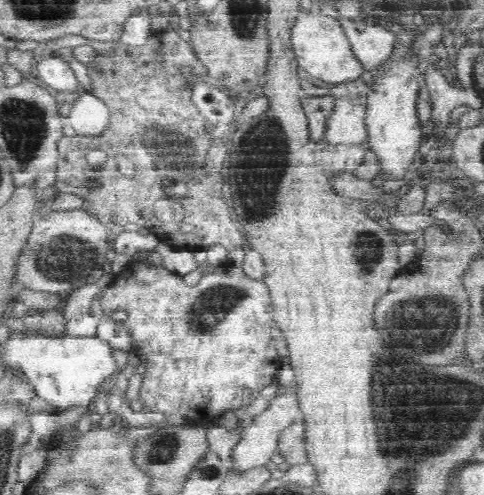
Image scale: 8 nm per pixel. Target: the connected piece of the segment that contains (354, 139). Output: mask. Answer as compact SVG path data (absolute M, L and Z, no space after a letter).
M363 72L352 80L330 83L330 93L336 100L336 108L329 118L329 131L323 144L352 146L370 140L365 120L373 72Z

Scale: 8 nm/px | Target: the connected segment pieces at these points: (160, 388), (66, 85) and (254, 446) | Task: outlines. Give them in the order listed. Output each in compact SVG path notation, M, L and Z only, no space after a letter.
M134 259L119 273L115 275L114 282L105 288L100 295L100 304L104 313L116 310L125 310L127 318L125 325L129 329L132 337L134 349L141 356L142 361L146 363L146 371L143 374L143 383L140 395L144 397L146 410L155 411L157 413L181 415L187 421L193 421L197 424L207 424L213 420L215 416L220 416L226 412L233 412L245 407L243 405L243 396L246 388L253 391L260 391L267 387L270 383L275 382L278 372L280 372L280 357L277 342L271 336L271 328L274 326L274 317L272 314L272 304L270 304L270 292L268 286L264 284L264 278L250 276L242 266L221 265L213 272L202 275L202 280L196 286L188 286L186 280L182 279L183 275L178 272L171 271L164 266L156 267L148 259L141 261Z
M47 54L41 58L44 58L44 60L34 62L33 70L47 88L56 90L78 90L80 86L79 82L72 69L68 66L68 63L62 60L62 54L60 54L60 56L58 56L58 54Z
M286 388L280 391L278 396L271 400L266 410L249 420L247 427L243 427L242 440L236 445L231 458L234 470L242 472L256 466L266 465L271 460L272 455L277 451L281 434L300 417L301 410L298 390L295 388Z

